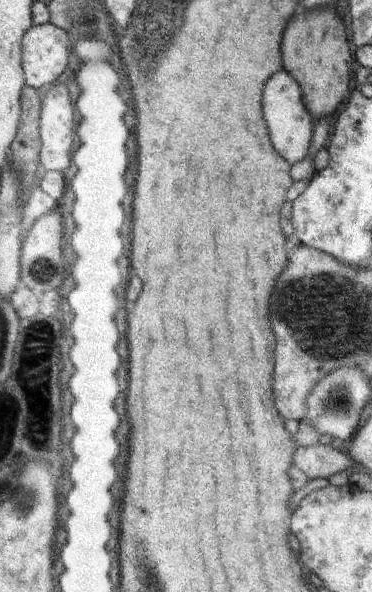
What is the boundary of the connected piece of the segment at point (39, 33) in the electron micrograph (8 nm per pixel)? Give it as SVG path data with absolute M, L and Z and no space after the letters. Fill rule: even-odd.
M52 23L32 25L22 37L21 65L25 84L39 89L56 81L68 66L70 44L65 30Z

